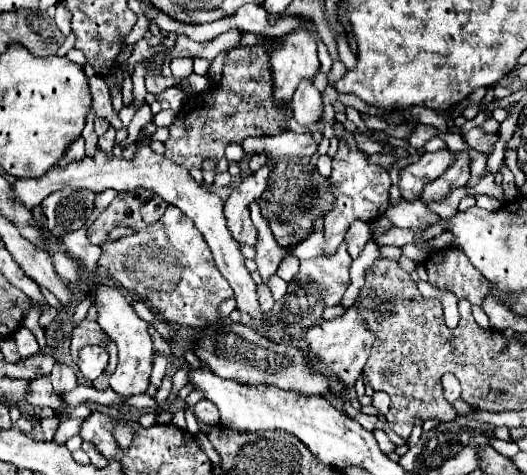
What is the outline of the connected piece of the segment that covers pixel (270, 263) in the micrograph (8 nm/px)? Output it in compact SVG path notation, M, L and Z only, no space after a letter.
M255 202L249 205L251 220L258 231L257 245L255 245L255 251L257 251L255 263L257 263L257 271L263 279L263 283L267 285L269 277L275 275L281 259L287 255L287 249L281 249L275 243L268 221L261 217L261 211L257 211L257 209L259 207L255 205Z

